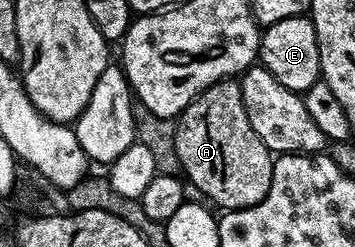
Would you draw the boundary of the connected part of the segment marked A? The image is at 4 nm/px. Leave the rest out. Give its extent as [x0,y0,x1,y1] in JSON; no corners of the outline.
[175,78,275,212]

